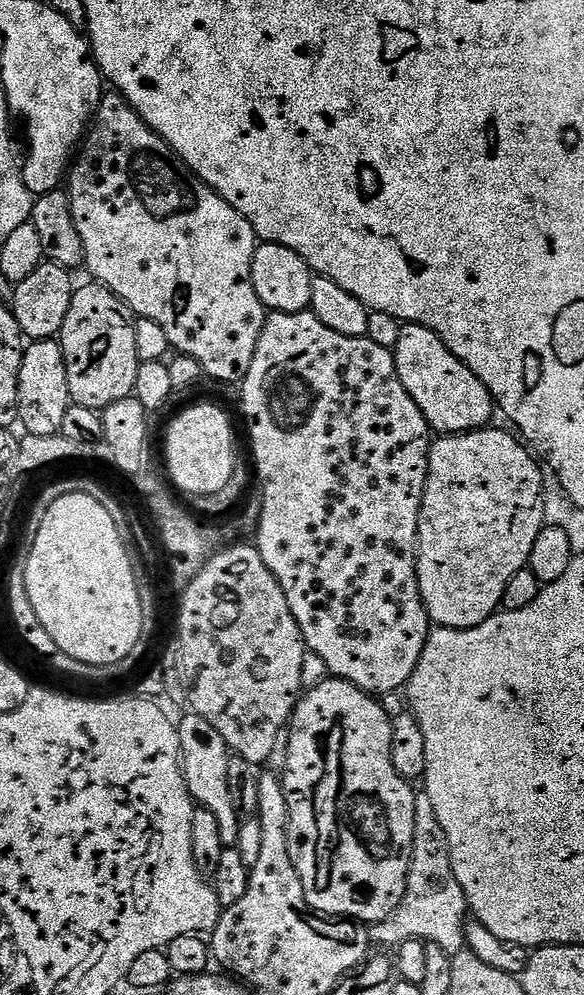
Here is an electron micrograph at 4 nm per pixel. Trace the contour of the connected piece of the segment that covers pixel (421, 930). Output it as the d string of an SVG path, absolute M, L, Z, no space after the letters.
M423 790L419 791L415 802L415 846L406 894L390 917L367 927L369 941L373 945L394 948L404 941L424 940L439 945L445 953L453 956L465 949L469 910L465 892L454 874L446 832L438 822L430 796Z

